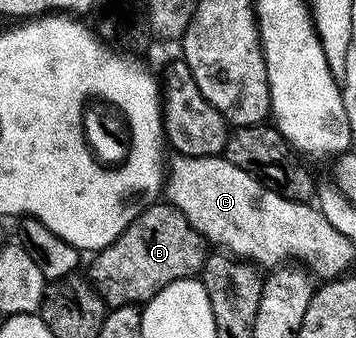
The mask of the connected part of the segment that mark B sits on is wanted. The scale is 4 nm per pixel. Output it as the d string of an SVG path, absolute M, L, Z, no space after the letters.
M169 203L147 205L134 222L107 249L97 250L89 280L107 306L145 303L168 283L198 277L208 256L207 242L188 219Z

